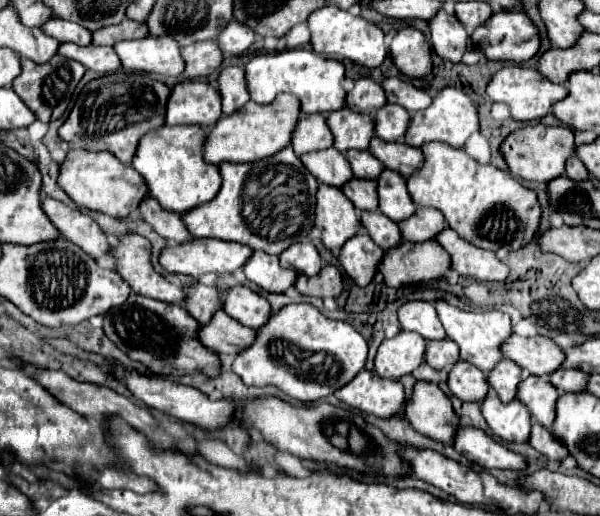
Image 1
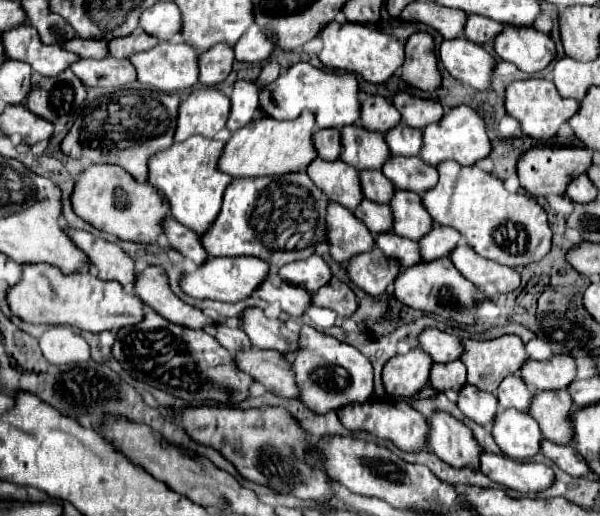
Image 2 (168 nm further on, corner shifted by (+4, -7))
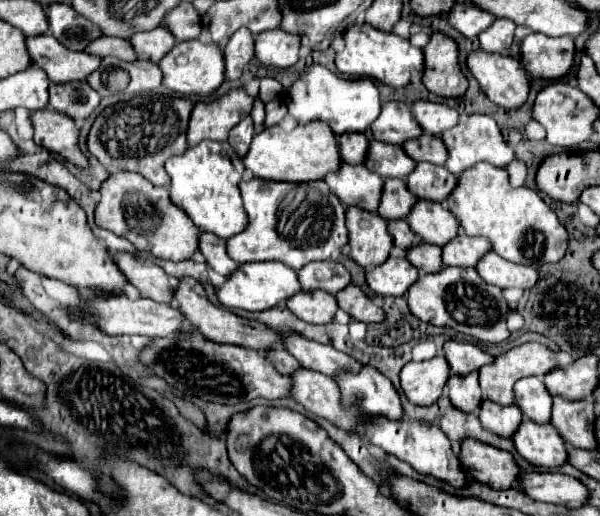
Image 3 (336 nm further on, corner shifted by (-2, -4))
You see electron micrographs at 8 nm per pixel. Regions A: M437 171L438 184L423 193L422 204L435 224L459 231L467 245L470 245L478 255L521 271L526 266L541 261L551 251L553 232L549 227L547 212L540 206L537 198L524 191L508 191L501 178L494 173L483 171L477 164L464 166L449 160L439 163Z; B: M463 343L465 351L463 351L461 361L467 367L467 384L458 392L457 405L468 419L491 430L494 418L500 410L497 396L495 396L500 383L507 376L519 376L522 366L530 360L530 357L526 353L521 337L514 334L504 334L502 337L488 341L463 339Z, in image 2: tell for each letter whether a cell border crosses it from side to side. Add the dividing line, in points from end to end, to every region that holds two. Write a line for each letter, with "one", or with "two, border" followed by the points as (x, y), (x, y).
A: one
B: two, border (467, 384), (472, 384), (494, 394)

